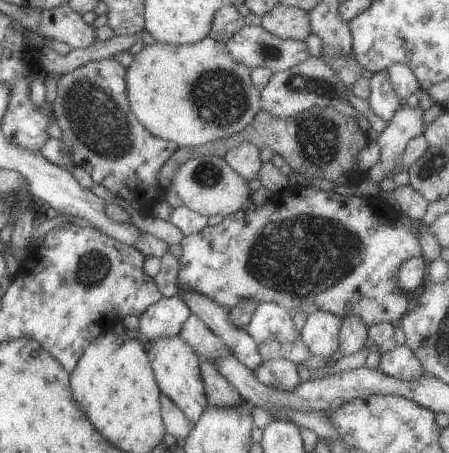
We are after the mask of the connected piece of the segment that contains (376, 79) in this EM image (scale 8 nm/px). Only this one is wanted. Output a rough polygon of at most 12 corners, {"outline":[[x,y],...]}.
{"outline":[[386,69],[372,73],[369,104],[378,120],[392,120],[400,98]]}

